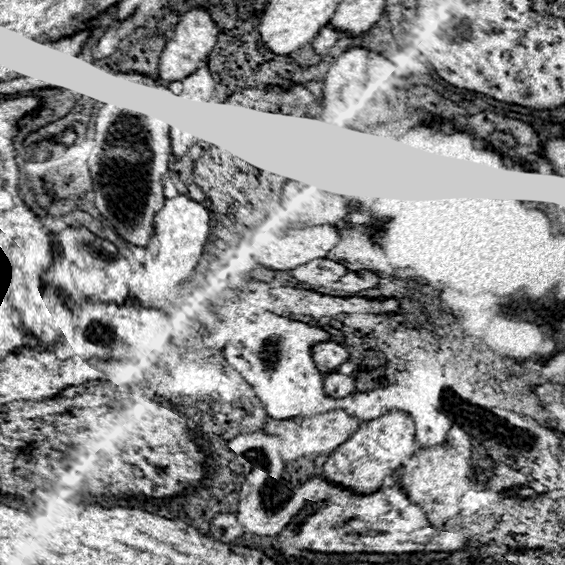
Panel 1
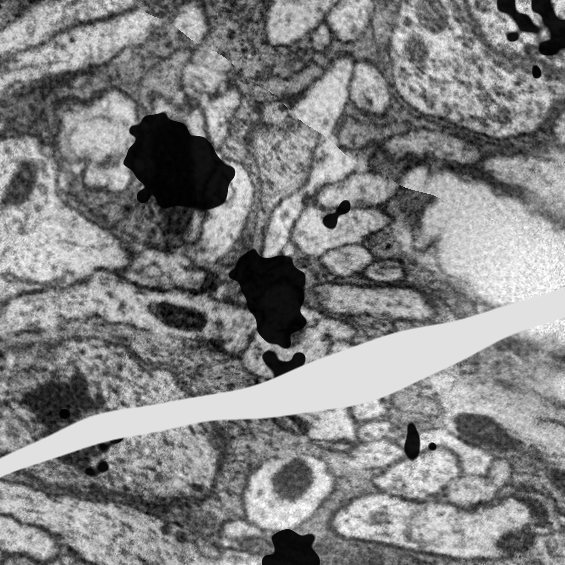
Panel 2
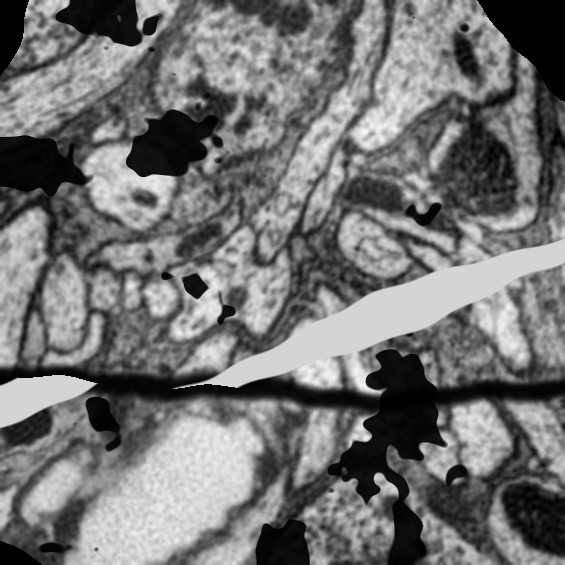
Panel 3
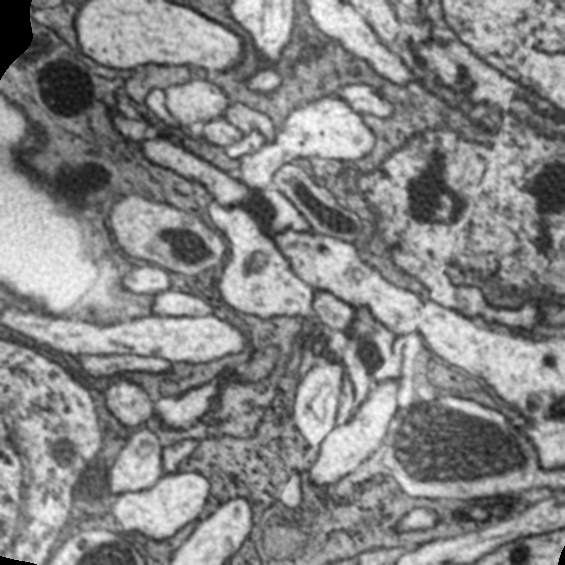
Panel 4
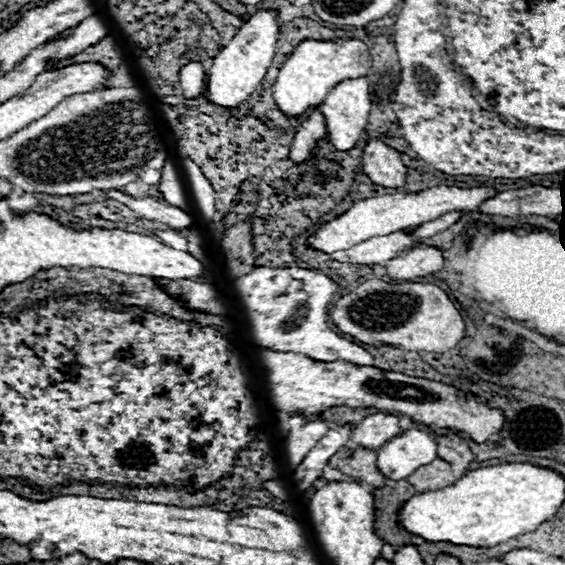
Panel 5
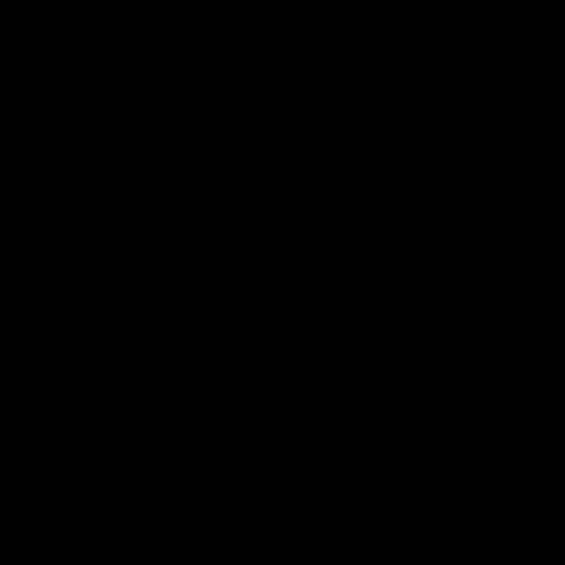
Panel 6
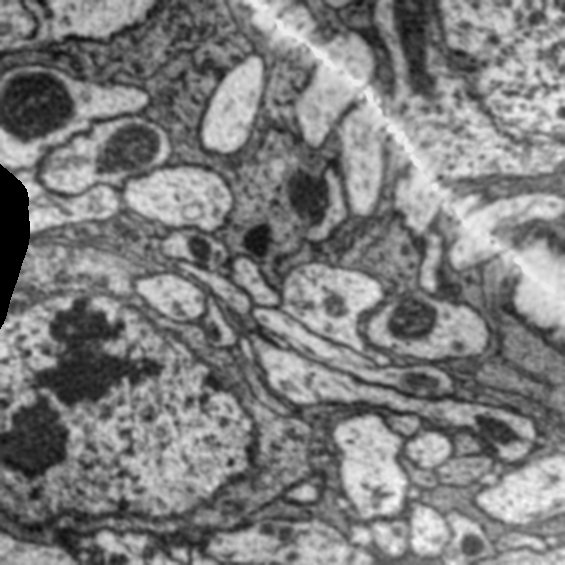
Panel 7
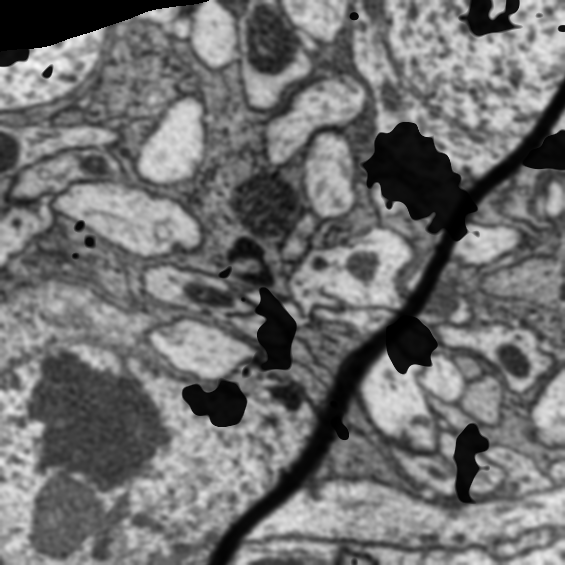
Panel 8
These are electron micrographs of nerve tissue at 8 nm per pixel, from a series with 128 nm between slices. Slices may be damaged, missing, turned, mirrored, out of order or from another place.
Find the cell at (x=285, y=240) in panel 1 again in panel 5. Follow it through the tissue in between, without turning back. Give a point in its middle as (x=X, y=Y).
(x=378, y=216)

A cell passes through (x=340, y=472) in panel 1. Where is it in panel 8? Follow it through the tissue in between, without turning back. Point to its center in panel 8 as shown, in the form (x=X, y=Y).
(x=445, y=379)

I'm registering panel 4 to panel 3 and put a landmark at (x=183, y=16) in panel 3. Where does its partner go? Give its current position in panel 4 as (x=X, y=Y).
(x=524, y=129)

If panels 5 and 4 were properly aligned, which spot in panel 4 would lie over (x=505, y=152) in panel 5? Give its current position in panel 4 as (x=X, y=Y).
(x=10, y=363)

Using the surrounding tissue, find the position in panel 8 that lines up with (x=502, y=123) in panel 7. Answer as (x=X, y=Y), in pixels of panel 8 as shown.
(x=464, y=120)

